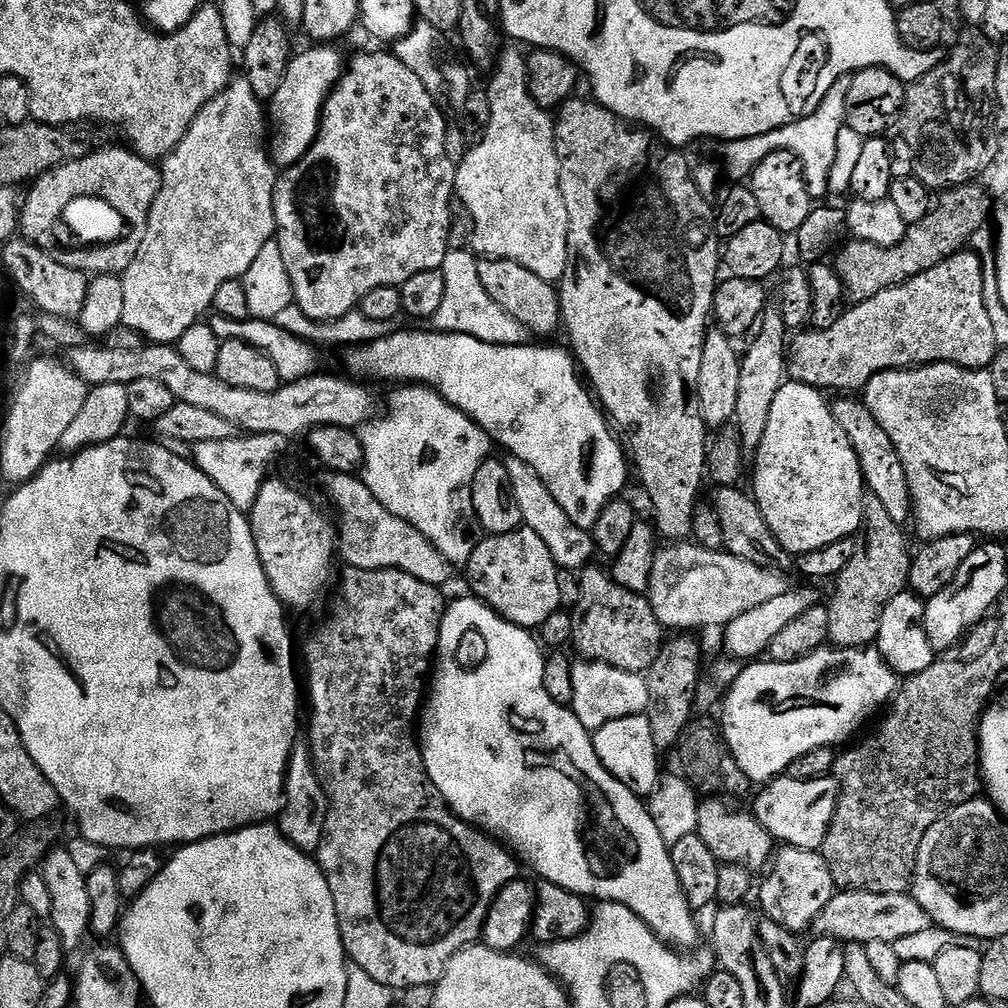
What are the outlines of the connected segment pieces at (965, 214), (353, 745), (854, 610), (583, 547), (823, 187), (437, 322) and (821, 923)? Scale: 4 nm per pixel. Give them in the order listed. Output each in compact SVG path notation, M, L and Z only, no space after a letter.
M976 182L941 191L938 199L928 209L928 213L916 224L910 224L902 242L898 242L894 246L878 246L874 242L849 239L849 244L837 254L836 260L834 259L834 267L842 278L847 299L859 302L874 298L874 294L882 294L882 290L893 288L902 280L914 278L926 270L934 270L934 266L938 266L938 262L946 262L946 258L950 258L955 252L965 251L969 247L968 239L983 226L984 219L988 216L988 204L984 198L986 199L986 192Z
M345 567L343 569L344 577L340 580L340 601L336 604L336 609L332 612L332 617L309 638L304 644L304 668L308 671L308 692L306 688L306 704L312 707L312 721L307 721L307 728L310 728L310 747L312 749L312 761L316 767L316 773L320 779L322 790L328 799L328 813L326 814L326 830L324 837L318 849L318 863L322 874L326 878L326 882L330 886L330 894L334 894L334 910L338 914L338 926L342 934L342 942L344 943L344 954L348 957L351 963L362 966L362 970L366 970L366 974L370 974L370 978L374 978L374 982L382 982L382 986L391 988L393 990L403 990L410 986L426 986L431 984L433 986L439 984L444 976L446 966L450 962L450 958L454 958L456 952L461 952L462 949L469 947L481 939L484 923L486 922L486 914L490 910L490 906L494 902L494 898L502 890L502 886L506 886L510 881L517 879L518 872L516 872L516 864L518 860L515 855L503 843L497 842L491 835L485 834L481 829L467 824L465 820L461 820L451 808L448 803L440 797L440 792L434 786L434 782L430 782L428 771L424 765L424 754L422 745L418 739L418 717L422 711L422 705L426 699L426 685L430 680L430 669L433 667L436 654L436 647L440 641L440 623L444 617L444 609L446 607L446 599L439 587L434 584L427 584L418 578L414 578L410 574L406 574L402 570L394 570L387 568L386 570L358 570L357 568Z
M868 494L862 506L862 522L854 558L840 575L835 577L836 593L832 604L827 605L830 614L829 641L837 648L866 648L875 645L878 626L882 626L882 610L900 592L908 588L908 575L913 553L908 552L905 529L882 507L882 501Z
M509 455L504 460L504 465L506 474L510 474L510 486L514 486L514 499L518 501L518 510L522 510L523 527L534 530L534 534L538 534L538 538L546 542L557 568L583 569L591 561L588 559L594 556L591 531L570 522L570 514L566 514L566 510L562 510L562 506L554 502L554 494L550 494L546 482L542 482L542 478L538 478L538 473L531 466L526 466L526 462L522 462L517 456Z
M800 126L779 128L765 136L727 141L723 148L724 168L728 171L729 181L747 181L751 177L752 171L758 166L758 162L762 162L762 158L766 158L775 152L792 152L802 162L806 186L813 201L823 201L820 199L828 192L828 183L832 180L832 167L836 164L836 140L832 137L832 132L828 128L796 127Z
M450 250L446 254L442 269L446 278L446 294L442 297L442 306L438 306L438 314L431 318L431 327L437 332L457 332L473 336L487 344L529 343L527 326L502 310L502 306L494 302L490 294L486 294L486 286L482 286L482 278L478 278L480 260L471 251L468 252Z
M840 890L830 898L829 905L818 914L814 923L816 936L833 936L848 944L869 944L870 942L898 942L910 934L919 934L933 927L933 921L916 899L908 892L898 894L874 894L866 890Z

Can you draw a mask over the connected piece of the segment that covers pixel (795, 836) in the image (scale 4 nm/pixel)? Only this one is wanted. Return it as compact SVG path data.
M785 774L769 780L757 792L760 793L756 796L754 815L758 822L762 822L762 826L766 826L773 841L784 846L804 848L806 851L823 849L840 797L840 786L831 775L799 780Z

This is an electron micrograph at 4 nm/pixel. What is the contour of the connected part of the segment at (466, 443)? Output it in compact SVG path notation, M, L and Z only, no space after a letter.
M413 383L401 385L399 388L401 389L392 393L388 400L389 412L381 420L376 420L377 418L369 419L368 423L361 424L358 429L362 450L364 451L363 482L372 491L374 498L378 498L378 502L382 502L382 506L386 506L386 510L390 510L390 514L398 514L398 518L402 518L406 522L410 522L410 526L422 530L422 534L426 534L429 542L454 566L467 565L470 554L474 554L477 540L481 539L482 536L482 529L476 523L476 515L474 514L472 483L474 482L474 474L478 474L478 466L482 466L482 462L489 459L491 452L488 451L494 448L494 442L461 408L455 408L453 404L446 402L446 398L442 398L440 392Z

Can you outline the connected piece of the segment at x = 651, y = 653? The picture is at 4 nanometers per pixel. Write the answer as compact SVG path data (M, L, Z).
M585 567L578 576L580 593L571 613L571 647L576 647L585 661L614 666L627 672L647 673L666 643L666 632L660 619L654 614L647 595L618 586L605 569L603 572L592 567Z

